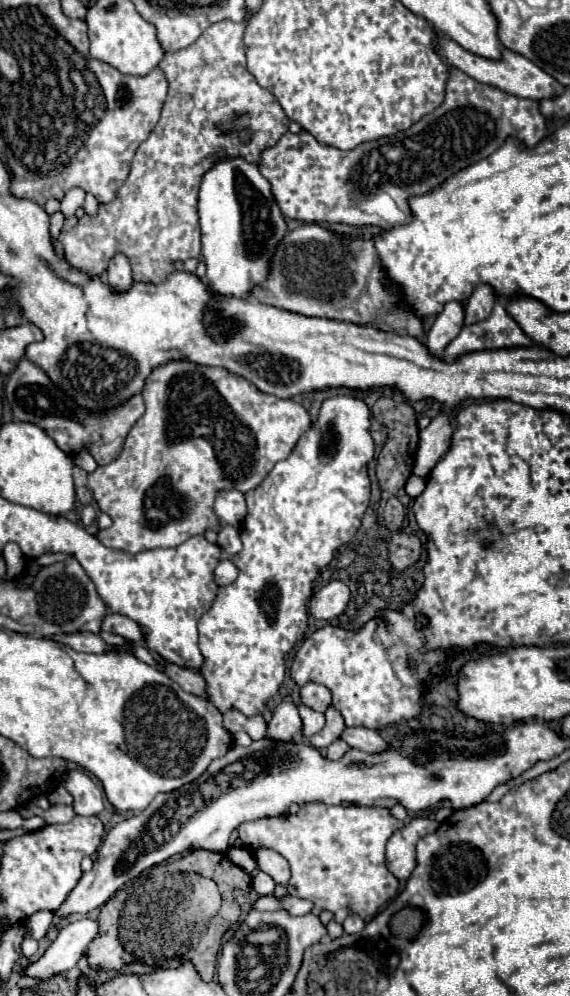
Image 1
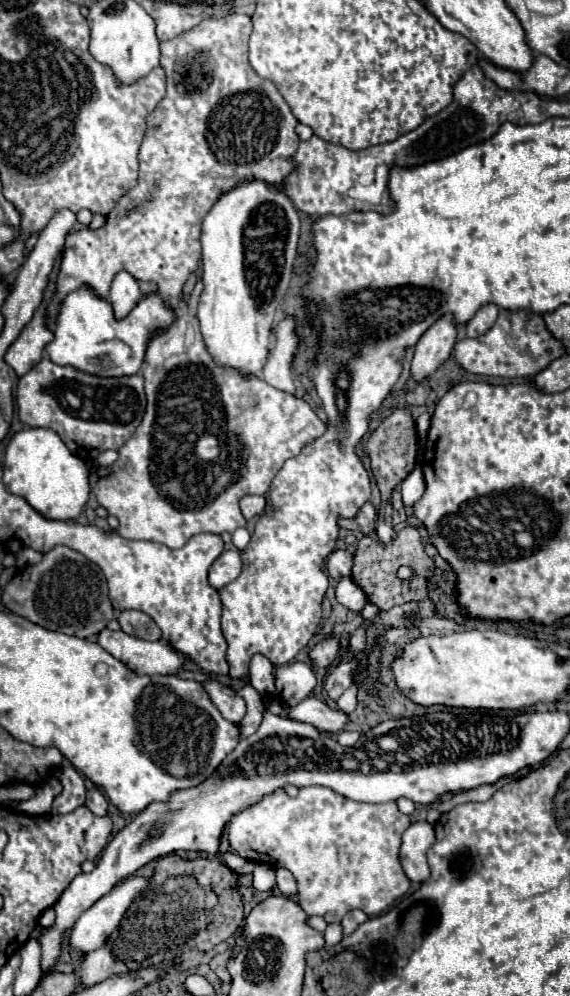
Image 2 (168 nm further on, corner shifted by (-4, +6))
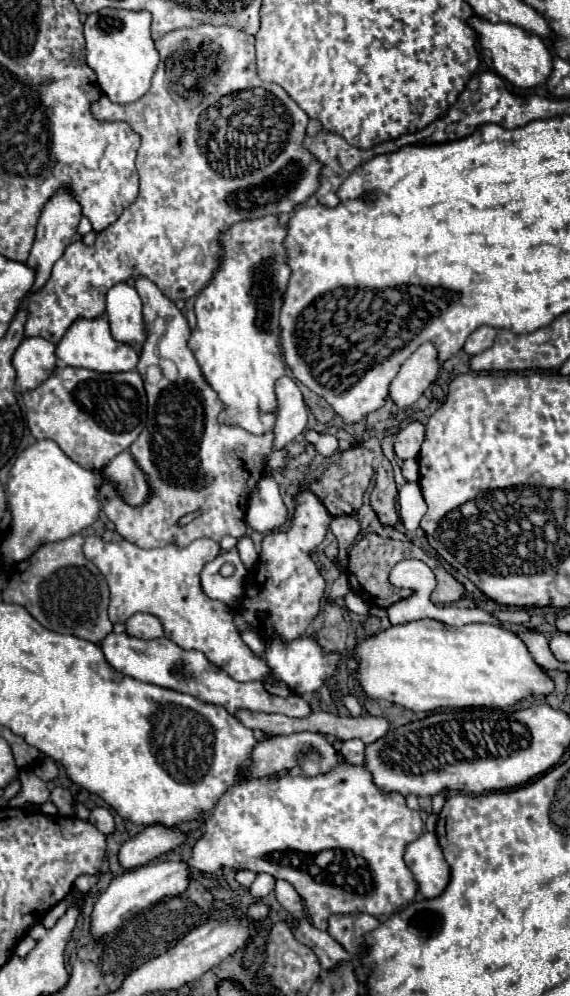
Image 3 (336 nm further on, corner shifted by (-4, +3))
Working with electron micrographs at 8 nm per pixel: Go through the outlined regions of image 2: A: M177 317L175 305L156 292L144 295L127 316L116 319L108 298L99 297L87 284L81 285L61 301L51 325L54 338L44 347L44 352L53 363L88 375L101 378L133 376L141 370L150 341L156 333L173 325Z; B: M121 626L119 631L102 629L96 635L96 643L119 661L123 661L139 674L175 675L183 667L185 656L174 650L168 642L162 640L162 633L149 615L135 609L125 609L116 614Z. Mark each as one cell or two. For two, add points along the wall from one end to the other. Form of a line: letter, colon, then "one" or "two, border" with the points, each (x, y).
A: one
B: two, border (120, 629), (128, 634), (147, 640), (161, 640)

